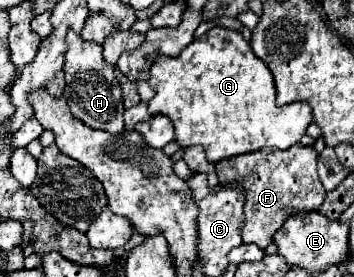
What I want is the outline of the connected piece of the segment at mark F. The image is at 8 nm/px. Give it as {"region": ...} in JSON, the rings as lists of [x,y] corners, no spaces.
{"region":[[[292,145],[286,151],[260,149],[248,155],[237,155],[216,163],[216,173],[221,185],[238,183],[244,188],[244,223],[240,229],[244,243],[254,243],[260,249],[272,243],[274,233],[288,215],[298,211],[314,211],[322,205],[326,189],[316,173],[318,153],[314,147]]]}

